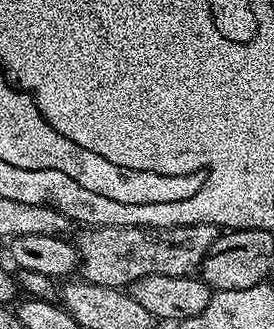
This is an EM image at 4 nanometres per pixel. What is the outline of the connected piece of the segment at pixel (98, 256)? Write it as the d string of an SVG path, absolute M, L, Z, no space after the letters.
M215 224L203 225L169 225L167 227L144 227L139 225L102 225L88 227L83 230L80 238L75 238L74 244L79 253L79 264L82 266L83 280L98 287L124 289L132 286L136 280L148 275L191 277L201 268L211 245L216 241L218 229Z

